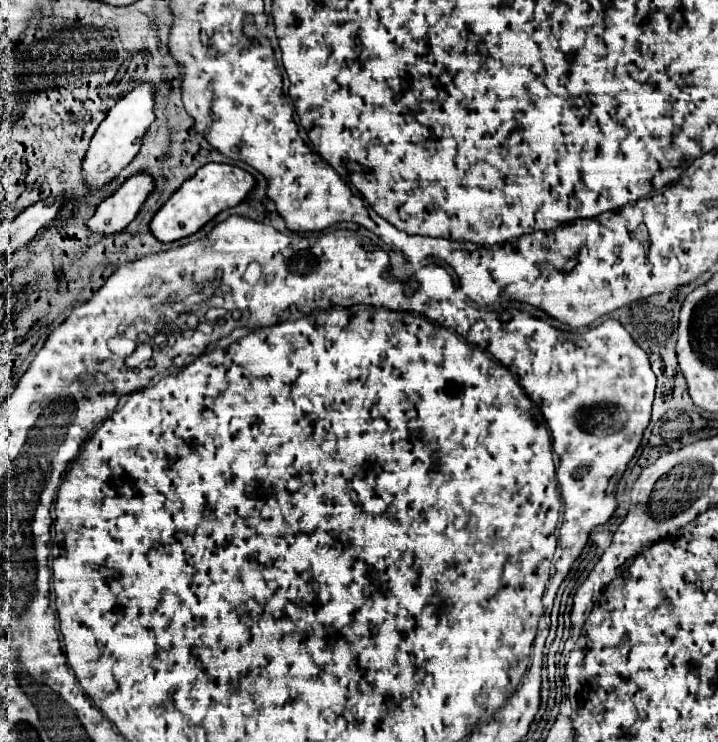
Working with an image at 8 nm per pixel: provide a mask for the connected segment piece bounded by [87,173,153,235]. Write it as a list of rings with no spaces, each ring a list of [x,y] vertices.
[[[147,173],[127,179],[111,197],[99,203],[95,215],[87,221],[87,229],[93,235],[115,235],[123,231],[135,219],[151,191],[153,179]]]

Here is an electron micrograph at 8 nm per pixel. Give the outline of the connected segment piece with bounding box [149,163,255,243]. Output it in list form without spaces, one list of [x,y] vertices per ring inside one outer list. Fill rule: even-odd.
[[[207,163],[189,181],[185,181],[171,195],[171,199],[167,203],[161,205],[161,209],[151,219],[149,229],[151,229],[153,237],[161,243],[171,243],[171,241],[189,237],[189,235],[197,233],[207,221],[211,221],[223,209],[239,205],[253,187],[255,187],[255,179],[247,171],[233,167],[233,165]]]

